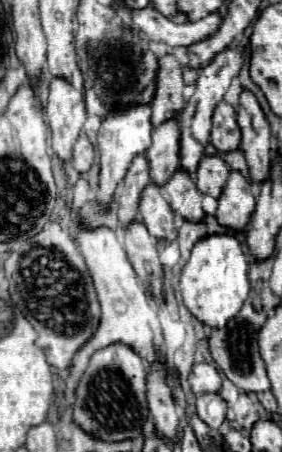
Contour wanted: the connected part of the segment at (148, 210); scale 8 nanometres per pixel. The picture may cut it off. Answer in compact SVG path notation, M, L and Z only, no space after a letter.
M149 183L143 191L141 203L139 203L139 215L143 225L149 229L149 233L159 241L173 241L177 237L177 229L173 225L173 209L165 201L161 187Z

